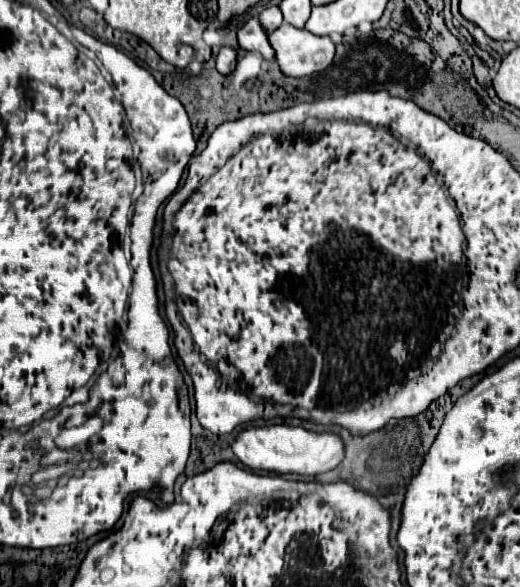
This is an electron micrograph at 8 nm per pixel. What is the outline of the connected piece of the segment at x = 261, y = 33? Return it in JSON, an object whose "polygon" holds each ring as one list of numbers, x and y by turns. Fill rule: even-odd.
{"polygon":[[252,17,240,31,238,31,238,45,244,51,258,51,264,59,274,59,274,51,268,43,268,35,258,23,256,17]]}

